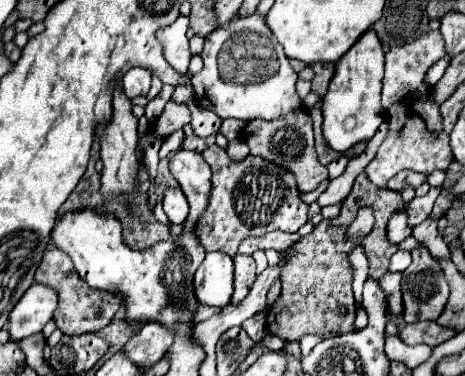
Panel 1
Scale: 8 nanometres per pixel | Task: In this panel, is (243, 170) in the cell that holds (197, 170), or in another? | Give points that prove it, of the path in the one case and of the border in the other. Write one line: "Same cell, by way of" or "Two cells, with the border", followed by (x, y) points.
Two cells, with the border (200, 219), (207, 211), (211, 190), (213, 189), (213, 183), (211, 182), (212, 170), (207, 162), (205, 162), (202, 153)

